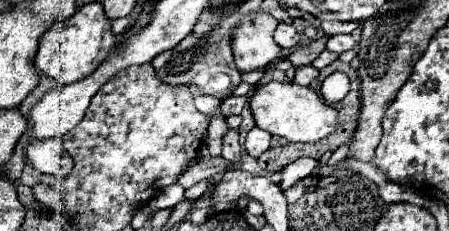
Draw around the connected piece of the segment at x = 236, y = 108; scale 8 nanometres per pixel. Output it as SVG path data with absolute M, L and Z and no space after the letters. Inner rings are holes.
M230 95L230 97L226 97L226 99L220 101L220 105L218 105L218 113L220 113L222 117L228 117L228 115L240 115L244 103L246 103L246 97Z

